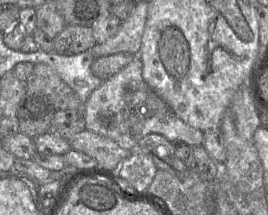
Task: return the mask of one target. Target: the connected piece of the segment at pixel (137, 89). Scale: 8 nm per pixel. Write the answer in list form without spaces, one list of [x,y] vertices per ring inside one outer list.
[[[139,56],[121,71],[103,81],[91,93],[80,112],[86,129],[113,140],[126,150],[135,151],[139,141],[151,133],[160,134],[170,142],[184,142],[190,147],[203,144],[204,132],[181,120],[144,81],[143,63]]]

